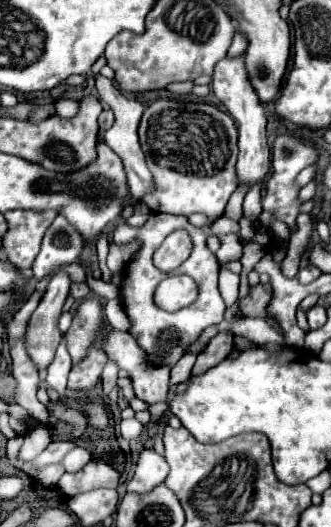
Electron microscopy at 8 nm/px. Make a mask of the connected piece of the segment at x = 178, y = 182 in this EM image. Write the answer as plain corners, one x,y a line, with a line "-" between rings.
156,99
146,107
140,121
140,145
146,153
148,169
156,179
156,191
146,195
142,201
156,213
176,213
176,215
192,215
206,213
216,219
224,213
224,207
238,185
234,165
238,157
238,131
236,123
230,115
220,111
210,103
194,103
194,101
176,101
176,99

